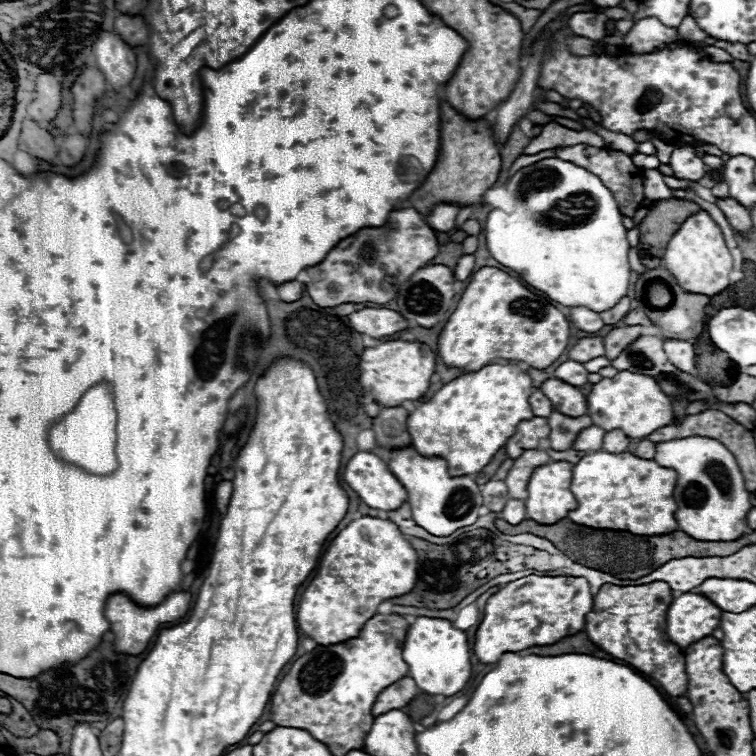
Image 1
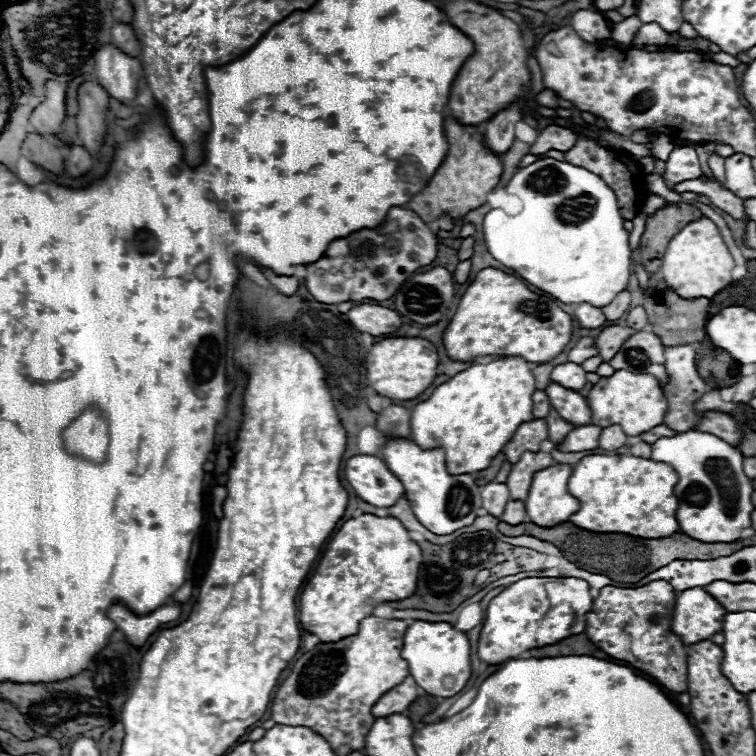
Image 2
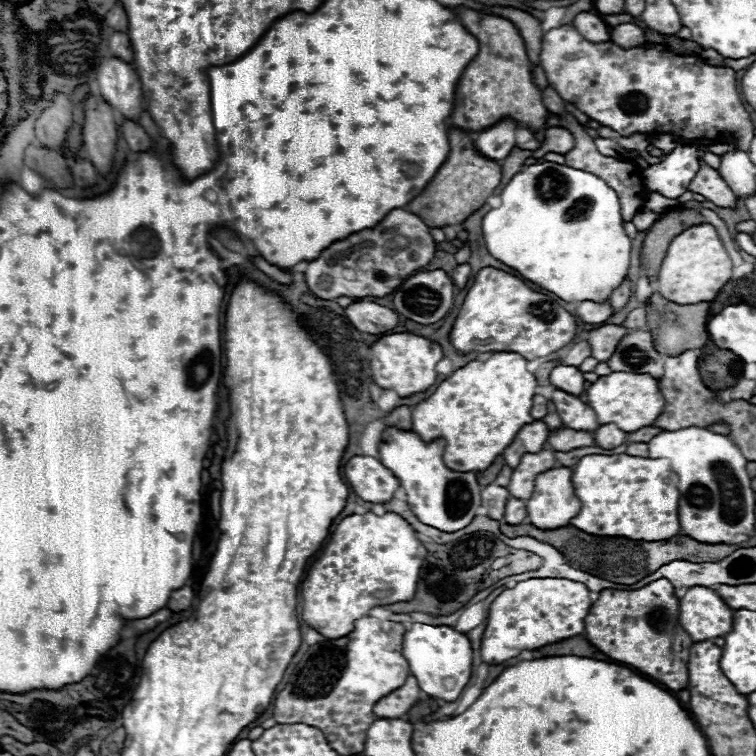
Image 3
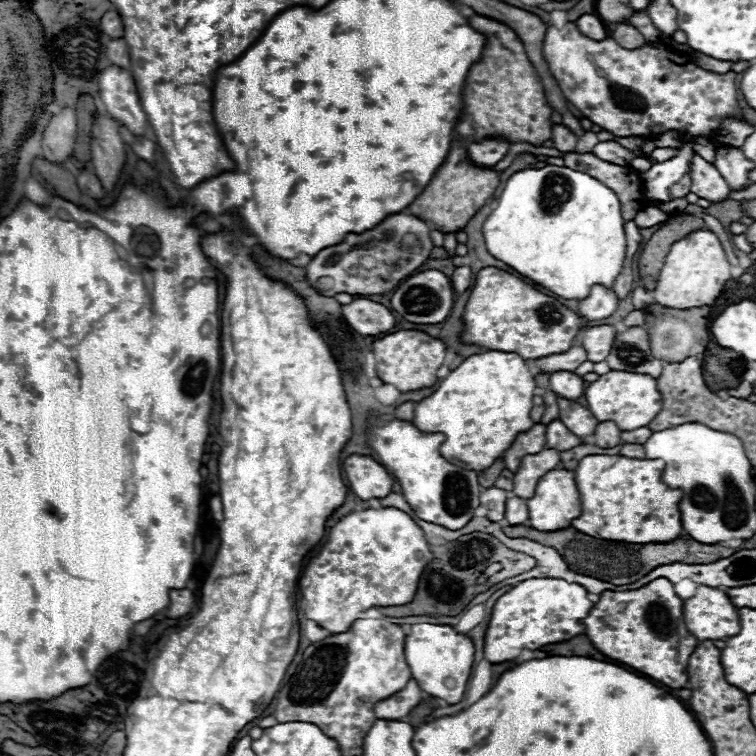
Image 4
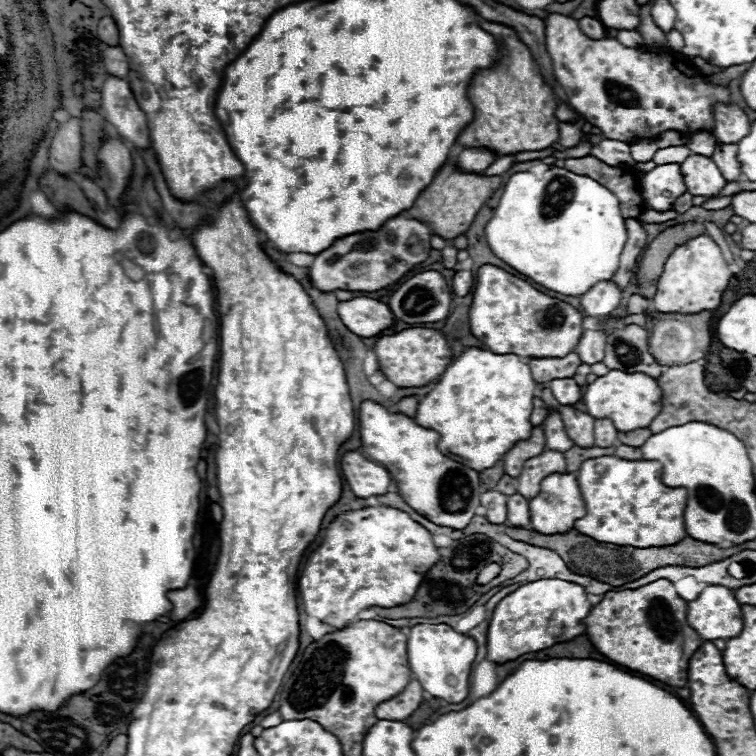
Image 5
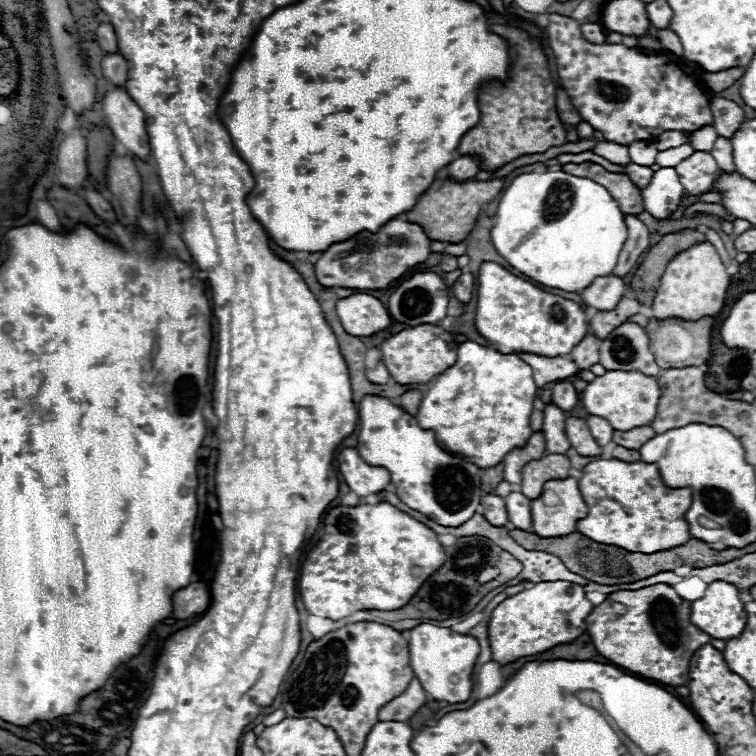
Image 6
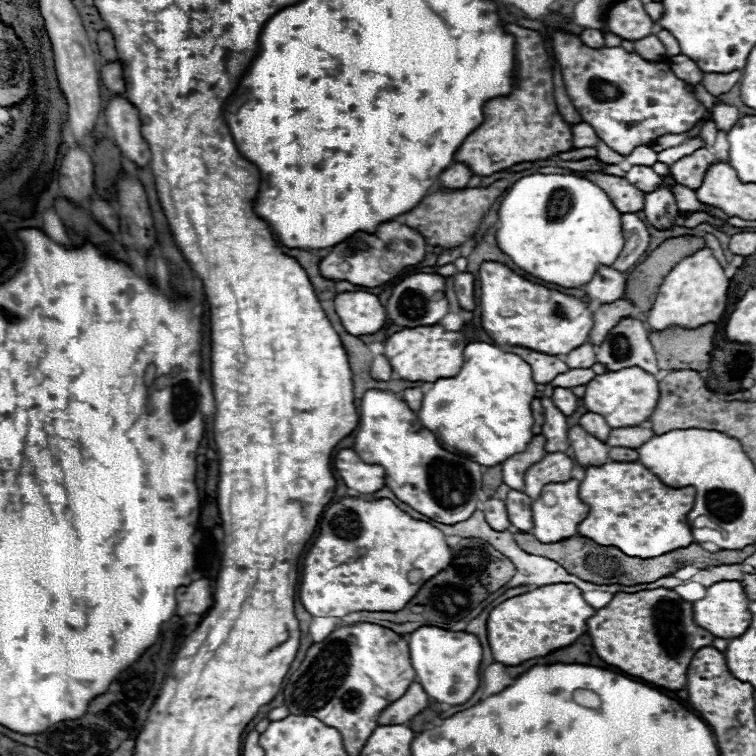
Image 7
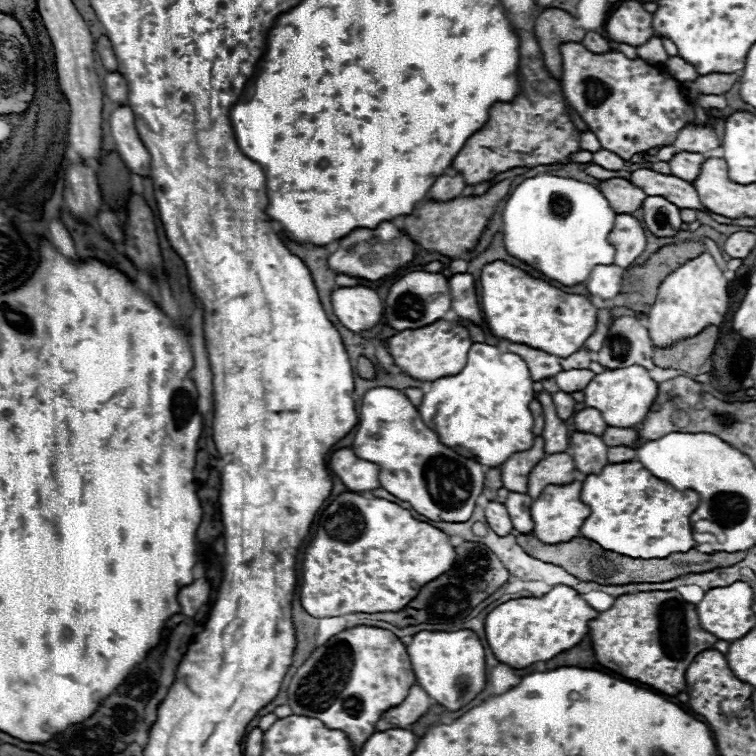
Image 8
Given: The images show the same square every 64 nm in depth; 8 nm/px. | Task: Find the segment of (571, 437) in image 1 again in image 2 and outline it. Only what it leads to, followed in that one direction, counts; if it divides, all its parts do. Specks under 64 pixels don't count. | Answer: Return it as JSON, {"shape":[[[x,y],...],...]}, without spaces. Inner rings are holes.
{"shape":[[[552,410],[552,412],[550,412],[550,416],[546,416],[544,420],[548,422],[548,432],[550,432],[550,436],[548,436],[548,438],[550,438],[556,446],[558,446],[560,442],[564,442],[564,438],[568,436],[568,432],[570,432],[570,430],[574,430],[574,428],[576,428],[576,426],[572,426],[570,422],[566,422],[564,418],[560,418],[554,410]]]}

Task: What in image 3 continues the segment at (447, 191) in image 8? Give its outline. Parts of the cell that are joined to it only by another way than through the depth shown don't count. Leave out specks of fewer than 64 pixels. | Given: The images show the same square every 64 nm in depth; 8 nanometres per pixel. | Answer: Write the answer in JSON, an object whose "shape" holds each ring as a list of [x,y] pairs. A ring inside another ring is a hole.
{"shape":[[[504,118],[498,124],[472,134],[472,140],[474,140],[480,154],[484,154],[490,160],[500,162],[516,146],[514,130],[516,130],[516,122],[512,118]]]}

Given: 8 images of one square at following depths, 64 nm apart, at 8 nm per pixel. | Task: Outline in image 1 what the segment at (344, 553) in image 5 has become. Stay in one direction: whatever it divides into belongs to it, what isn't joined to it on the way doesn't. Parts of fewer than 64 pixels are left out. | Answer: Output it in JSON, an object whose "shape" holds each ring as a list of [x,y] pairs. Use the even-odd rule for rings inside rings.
{"shape":[[[362,516],[350,522],[326,548],[316,576],[304,590],[296,622],[302,634],[320,646],[340,644],[356,638],[366,620],[376,614],[380,602],[408,594],[416,586],[418,556],[390,520]]]}

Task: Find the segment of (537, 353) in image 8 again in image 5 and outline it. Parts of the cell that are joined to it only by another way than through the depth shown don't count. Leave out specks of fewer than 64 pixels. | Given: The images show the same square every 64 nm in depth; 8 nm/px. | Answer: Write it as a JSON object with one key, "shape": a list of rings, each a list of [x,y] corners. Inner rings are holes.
{"shape":[[[570,352],[564,358],[528,358],[528,366],[536,382],[550,382],[552,378],[574,376],[580,364],[582,360],[576,352]]]}

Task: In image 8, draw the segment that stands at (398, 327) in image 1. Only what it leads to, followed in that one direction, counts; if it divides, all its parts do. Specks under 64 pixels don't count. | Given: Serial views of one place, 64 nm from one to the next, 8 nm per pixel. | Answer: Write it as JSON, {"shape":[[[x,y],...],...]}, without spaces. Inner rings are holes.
{"shape":[[[366,286],[336,288],[332,292],[332,308],[338,320],[354,334],[374,328],[384,314],[378,294]]]}

